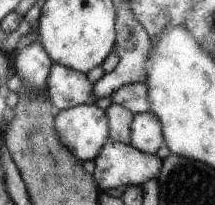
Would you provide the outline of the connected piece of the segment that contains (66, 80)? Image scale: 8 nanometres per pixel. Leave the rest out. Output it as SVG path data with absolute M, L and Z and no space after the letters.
M53 63L46 80L46 93L57 111L80 105L92 105L98 98L95 84L88 80L87 74L72 68Z

